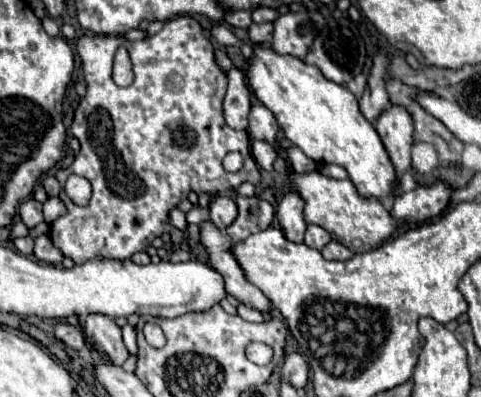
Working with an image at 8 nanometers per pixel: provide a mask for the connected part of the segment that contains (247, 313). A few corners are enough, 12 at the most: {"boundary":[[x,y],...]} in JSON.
{"boundary":[[245,305],[237,307],[237,315],[251,323],[265,321],[262,313]]}

